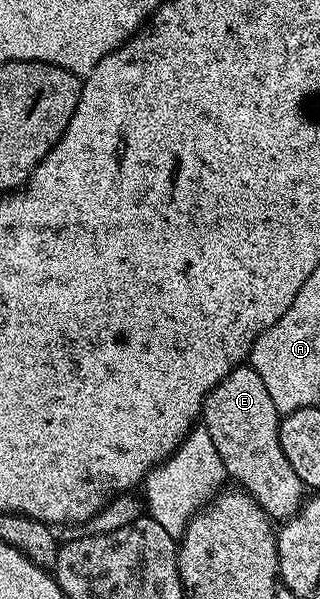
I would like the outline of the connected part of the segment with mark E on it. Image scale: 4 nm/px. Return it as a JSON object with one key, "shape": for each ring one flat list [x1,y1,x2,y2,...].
{"shape":[[248,363,237,365,207,395,200,418,208,435,212,435,212,444,224,463,227,478,239,481,242,484,239,486,255,497,271,519,291,517,304,500,300,475,292,471,292,463,288,463,284,447,280,447,279,420,278,408,272,403,272,395,268,395,268,387,264,387,264,379]]}

